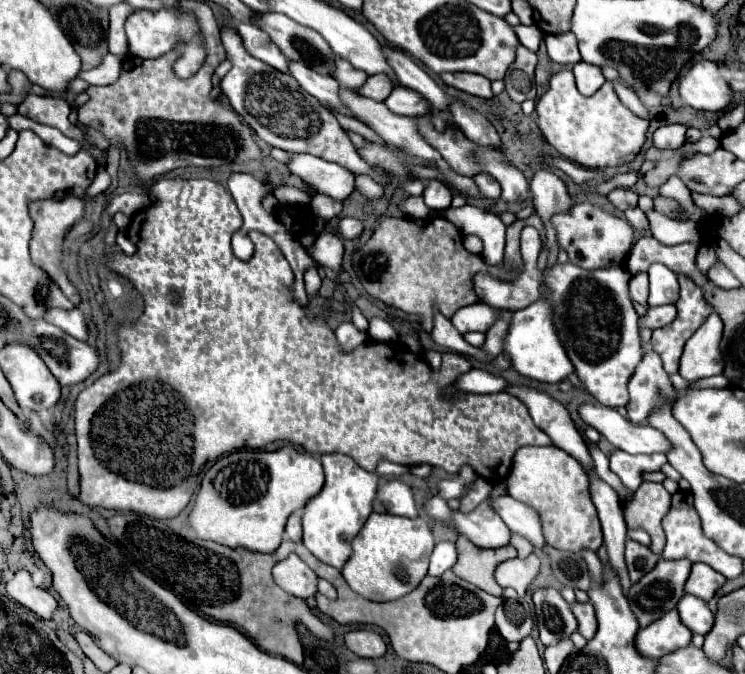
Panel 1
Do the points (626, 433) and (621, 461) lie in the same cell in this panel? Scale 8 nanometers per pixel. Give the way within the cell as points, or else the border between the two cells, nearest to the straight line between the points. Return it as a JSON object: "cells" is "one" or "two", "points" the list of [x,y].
{"cells":"two","points":[[613,450],[619,449],[623,452],[628,452],[629,454],[634,455],[651,455],[656,453],[663,453],[664,455],[667,455]]}

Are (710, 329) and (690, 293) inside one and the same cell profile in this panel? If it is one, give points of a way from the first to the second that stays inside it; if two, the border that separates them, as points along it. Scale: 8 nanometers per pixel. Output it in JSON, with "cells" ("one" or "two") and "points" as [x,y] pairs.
{"cells":"two","points":[[679,373],[680,359],[685,344],[687,343],[687,340],[691,338],[691,336],[696,332],[696,329],[699,329],[699,326],[714,311]]}

